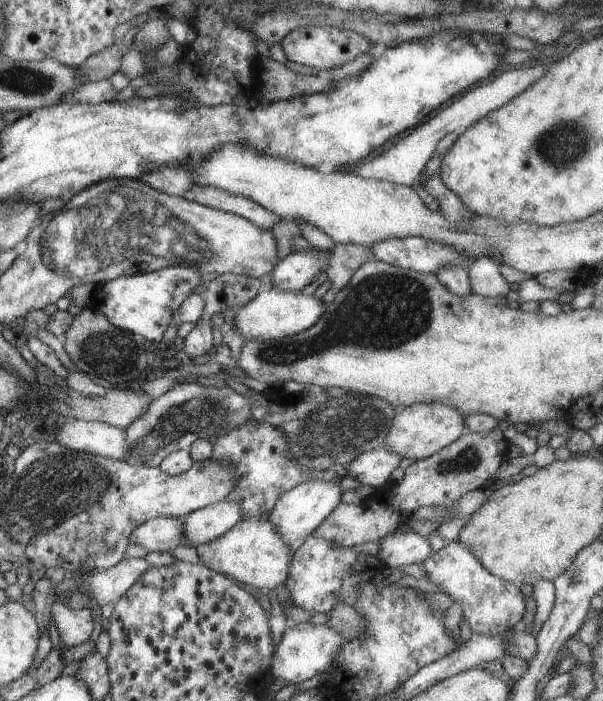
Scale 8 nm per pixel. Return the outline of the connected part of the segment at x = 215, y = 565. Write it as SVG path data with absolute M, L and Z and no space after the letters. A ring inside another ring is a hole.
M258 518L239 520L221 536L196 546L195 550L199 564L201 562L205 568L263 591L283 585L292 556L291 548L283 542L283 538L279 536L279 532L271 526L271 523L268 520L261 522Z

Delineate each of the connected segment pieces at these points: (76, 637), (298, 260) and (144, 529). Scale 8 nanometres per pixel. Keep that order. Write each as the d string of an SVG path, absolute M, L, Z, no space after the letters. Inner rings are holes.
M55 599L49 606L49 611L59 638L65 647L71 650L89 639L93 619L87 608L69 609L63 606L61 600Z
M318 249L291 251L268 274L271 286L279 292L300 293L316 275L325 272L327 262L319 255Z
M150 518L130 532L128 544L137 544L147 552L157 550L169 553L175 546L182 544L183 518Z

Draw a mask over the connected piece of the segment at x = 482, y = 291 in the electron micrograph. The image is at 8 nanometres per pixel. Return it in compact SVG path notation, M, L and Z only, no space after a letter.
M481 255L475 262L471 262L467 276L471 284L471 293L476 295L505 298L509 292L509 282L502 277L499 267L489 257Z

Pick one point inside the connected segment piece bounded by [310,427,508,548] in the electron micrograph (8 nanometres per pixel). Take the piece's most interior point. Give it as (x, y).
(463, 465)

